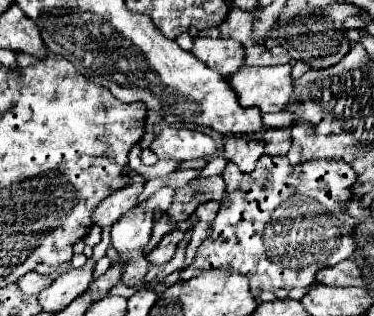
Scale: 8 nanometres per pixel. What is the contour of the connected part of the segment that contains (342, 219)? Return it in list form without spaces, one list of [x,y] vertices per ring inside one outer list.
[[[261,156],[257,168],[249,174],[237,170],[229,162],[223,170],[226,184],[226,198],[215,218],[213,236],[207,238],[197,252],[195,264],[181,272],[181,280],[189,280],[207,270],[241,270],[241,274],[251,278],[251,294],[257,298],[259,292],[275,292],[279,288],[307,288],[315,282],[315,274],[323,268],[335,266],[357,250],[355,226],[357,222],[347,214],[347,202],[353,198],[351,186],[357,182],[357,172],[341,160],[315,158],[311,162],[301,162],[291,166],[287,158]]]

